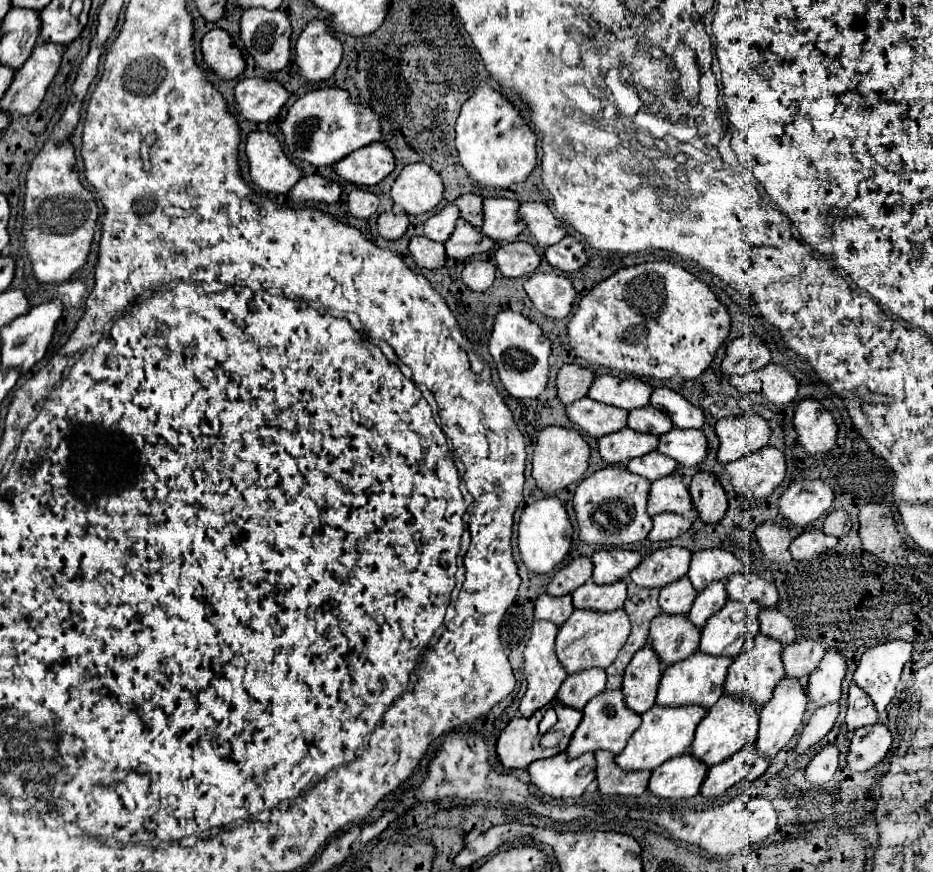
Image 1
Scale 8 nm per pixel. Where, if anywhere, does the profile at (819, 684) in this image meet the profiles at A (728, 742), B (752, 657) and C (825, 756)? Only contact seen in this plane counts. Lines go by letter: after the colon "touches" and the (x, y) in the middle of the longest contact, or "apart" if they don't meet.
A: apart
B: apart
C: apart

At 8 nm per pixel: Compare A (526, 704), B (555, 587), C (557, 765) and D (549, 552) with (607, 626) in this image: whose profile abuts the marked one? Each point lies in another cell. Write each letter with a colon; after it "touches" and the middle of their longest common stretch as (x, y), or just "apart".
A: touches (555, 654)
B: apart
C: apart
D: apart

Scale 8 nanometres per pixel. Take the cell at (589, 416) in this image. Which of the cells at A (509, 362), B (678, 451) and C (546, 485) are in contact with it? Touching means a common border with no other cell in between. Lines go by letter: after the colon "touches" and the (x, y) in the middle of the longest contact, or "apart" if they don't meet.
A: apart
B: apart
C: touches (579, 431)

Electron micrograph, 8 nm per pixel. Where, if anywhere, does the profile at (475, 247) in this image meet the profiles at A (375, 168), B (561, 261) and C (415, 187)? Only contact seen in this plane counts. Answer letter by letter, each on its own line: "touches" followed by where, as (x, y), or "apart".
A: apart
B: apart
C: apart

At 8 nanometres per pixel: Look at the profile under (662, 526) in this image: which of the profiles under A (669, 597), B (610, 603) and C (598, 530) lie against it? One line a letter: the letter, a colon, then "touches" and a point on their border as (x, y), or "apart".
A: apart
B: apart
C: touches (650, 530)

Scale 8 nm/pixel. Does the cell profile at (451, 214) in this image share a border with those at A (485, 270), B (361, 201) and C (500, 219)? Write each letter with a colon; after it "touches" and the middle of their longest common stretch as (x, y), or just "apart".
A: apart
B: apart
C: apart

